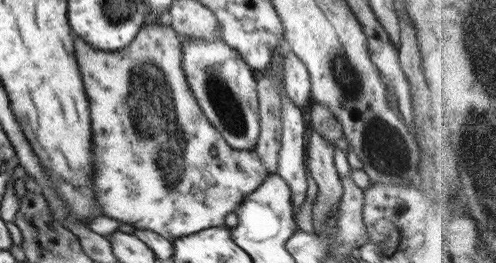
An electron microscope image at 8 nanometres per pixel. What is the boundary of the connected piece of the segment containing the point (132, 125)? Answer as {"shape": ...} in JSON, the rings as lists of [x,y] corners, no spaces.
{"shape":[[[161,21],[160,24],[144,24],[128,47],[120,48],[118,51],[108,52],[96,50],[94,47],[89,46],[84,40],[81,40],[75,33],[72,34],[74,44],[74,55],[76,58],[77,66],[84,82],[84,91],[88,100],[88,109],[90,110],[90,122],[92,122],[92,152],[93,166],[91,167],[92,178],[92,192],[94,192],[94,204],[102,210],[102,215],[114,218],[119,222],[126,222],[131,224],[136,229],[154,230],[156,234],[160,234],[166,240],[176,240],[180,236],[188,236],[194,232],[200,232],[204,228],[212,228],[212,226],[222,227],[226,220],[228,213],[235,211],[238,205],[242,203],[246,196],[256,191],[262,180],[269,176],[269,171],[266,166],[261,162],[258,153],[255,150],[236,150],[230,147],[224,140],[224,137],[210,124],[210,121],[204,112],[198,107],[184,72],[182,71],[182,50],[181,40],[179,35],[167,23]]]}

